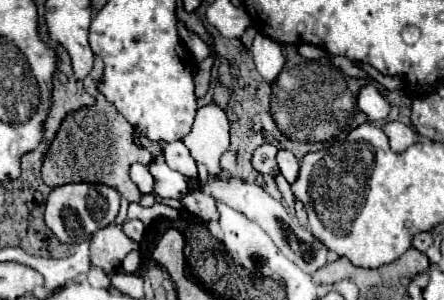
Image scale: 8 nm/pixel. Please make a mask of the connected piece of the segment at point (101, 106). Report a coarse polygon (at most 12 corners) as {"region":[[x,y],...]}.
{"region":[[103,61],[85,77],[95,105],[63,119],[43,161],[49,187],[103,183],[139,201],[131,123],[99,93]]}

